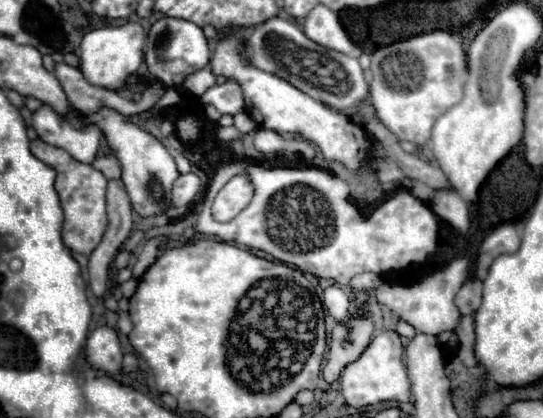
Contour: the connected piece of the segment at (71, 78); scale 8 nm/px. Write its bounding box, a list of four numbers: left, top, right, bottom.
[54,63,138,113]

